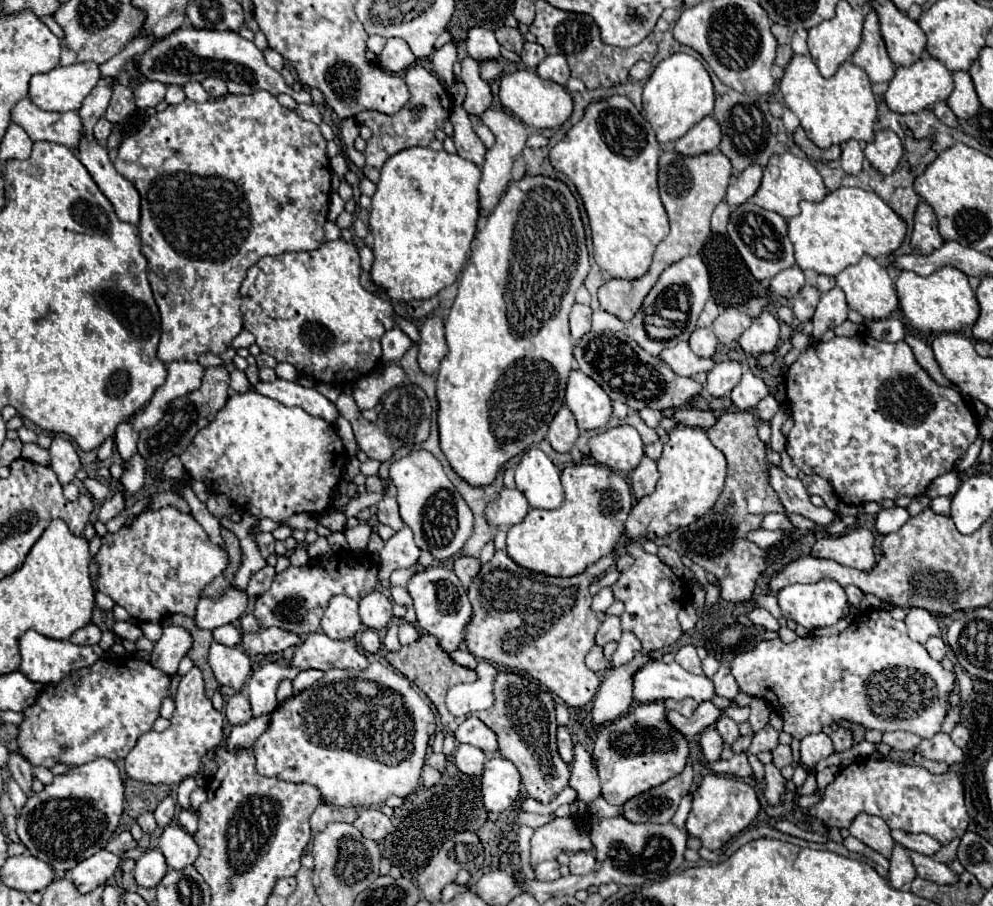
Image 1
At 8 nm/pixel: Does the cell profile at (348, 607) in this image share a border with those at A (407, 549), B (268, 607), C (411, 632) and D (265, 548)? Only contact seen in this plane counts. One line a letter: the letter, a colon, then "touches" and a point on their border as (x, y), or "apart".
A: apart
B: touches (328, 605)
C: apart
D: apart

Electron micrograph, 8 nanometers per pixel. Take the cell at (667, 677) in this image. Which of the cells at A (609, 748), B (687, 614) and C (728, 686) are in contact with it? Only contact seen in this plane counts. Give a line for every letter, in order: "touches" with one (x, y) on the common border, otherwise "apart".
A: touches (652, 701)
B: apart
C: touches (714, 686)

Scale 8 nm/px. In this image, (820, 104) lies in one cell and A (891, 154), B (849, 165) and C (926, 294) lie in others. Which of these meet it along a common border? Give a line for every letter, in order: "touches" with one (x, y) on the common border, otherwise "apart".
A: touches (872, 140)
B: touches (853, 139)
C: apart

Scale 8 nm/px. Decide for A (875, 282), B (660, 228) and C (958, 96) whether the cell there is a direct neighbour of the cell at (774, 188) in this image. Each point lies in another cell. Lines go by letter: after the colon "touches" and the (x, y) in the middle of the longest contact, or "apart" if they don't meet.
A: apart
B: apart
C: apart

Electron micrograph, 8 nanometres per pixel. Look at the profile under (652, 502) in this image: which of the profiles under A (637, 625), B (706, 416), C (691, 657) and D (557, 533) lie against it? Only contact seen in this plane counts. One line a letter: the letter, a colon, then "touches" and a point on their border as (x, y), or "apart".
A: touches (634, 541)
B: touches (692, 426)
C: apart
D: touches (625, 521)

